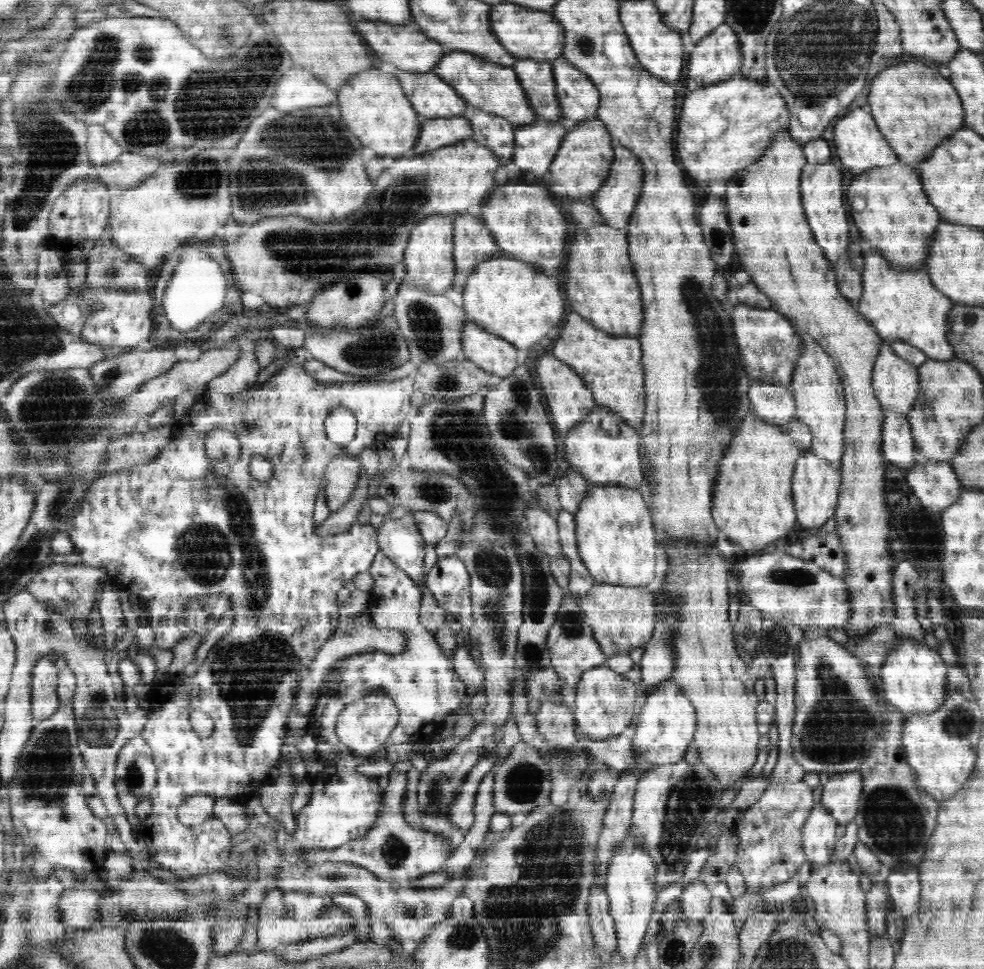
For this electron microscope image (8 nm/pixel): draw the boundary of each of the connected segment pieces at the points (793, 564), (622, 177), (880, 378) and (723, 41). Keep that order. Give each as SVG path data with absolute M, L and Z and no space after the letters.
M774 545L761 552L748 553L745 557L737 558L737 562L740 566L739 586L742 586L750 604L761 612L763 618L773 620L778 624L784 618L784 622L794 623L804 630L809 627L826 627L828 630L838 628L845 632L851 606L848 603L847 586L840 577L834 576L812 561L796 558L786 553L784 546L779 545Z
M615 142L614 145L614 162L608 174L608 180L604 182L604 187L594 196L592 207L598 211L600 217L604 219L604 223L612 228L622 229L634 212L634 206L638 204L640 192L642 192L642 184L644 184L644 165L640 163L640 159L636 157L634 152L624 147L623 144Z
M884 339L872 372L872 388L884 412L908 415L921 390L918 368L898 357Z
M720 24L716 30L695 44L685 70L687 90L693 91L740 73L743 52L732 26Z

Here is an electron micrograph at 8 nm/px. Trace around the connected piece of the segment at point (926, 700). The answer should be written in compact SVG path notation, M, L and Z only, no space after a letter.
M899 638L899 644L888 652L887 660L878 669L882 690L885 698L900 712L908 715L932 715L944 704L947 696L947 670L948 666L940 657L938 651L930 649L924 642L914 642L909 638Z

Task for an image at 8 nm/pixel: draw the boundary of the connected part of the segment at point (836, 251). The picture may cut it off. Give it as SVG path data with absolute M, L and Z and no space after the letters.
M807 162L801 174L800 193L802 193L804 213L809 225L812 226L815 240L823 248L827 260L838 260L850 242L850 218L848 210L844 208L842 182L844 182L842 170L832 162L820 164Z

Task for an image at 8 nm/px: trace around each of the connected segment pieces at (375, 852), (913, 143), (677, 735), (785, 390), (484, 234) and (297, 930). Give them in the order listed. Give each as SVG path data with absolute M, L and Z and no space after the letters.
M393 770L388 781L383 808L380 808L376 823L370 828L368 835L350 840L336 848L334 852L330 852L326 862L364 864L364 868L374 872L378 878L396 880L396 882L418 878L418 876L430 874L430 872L440 872L442 866L446 864L450 852L457 848L454 844L459 841L455 841L455 837L453 840L449 840L449 837L443 838L442 835L410 826L410 823L404 819L402 811L402 799L405 797L407 789L407 774Z
M922 61L890 66L880 72L870 86L868 104L880 132L884 132L888 144L899 160L906 164L920 164L935 152L936 146L946 138L966 128L960 95L948 78L940 76L937 66L922 64Z
M675 682L668 684L668 688L660 688L660 692L656 690L658 688L648 692L646 703L638 706L640 713L629 729L628 735L644 761L653 765L678 763L684 759L688 746L695 740L698 721L694 706L690 704L690 699L680 692L680 687Z
M754 380L748 396L752 412L768 424L785 428L796 418L795 396L790 387Z
M470 213L459 214L455 220L455 272L466 276L475 271L478 265L489 260L499 251L495 236L490 234L484 220Z
M278 888L266 892L264 900L259 904L257 925L257 950L274 950L278 951L280 948L286 946L286 944L298 944L298 942L304 942L311 938L318 938L318 936L330 936L340 928L346 928L350 924L354 924L356 920L344 912L342 907L334 906L334 908L327 907L328 910L324 910L318 918L308 919L307 921L296 921L294 918L290 918L287 915L287 911L284 910L284 904L280 902L281 894Z

